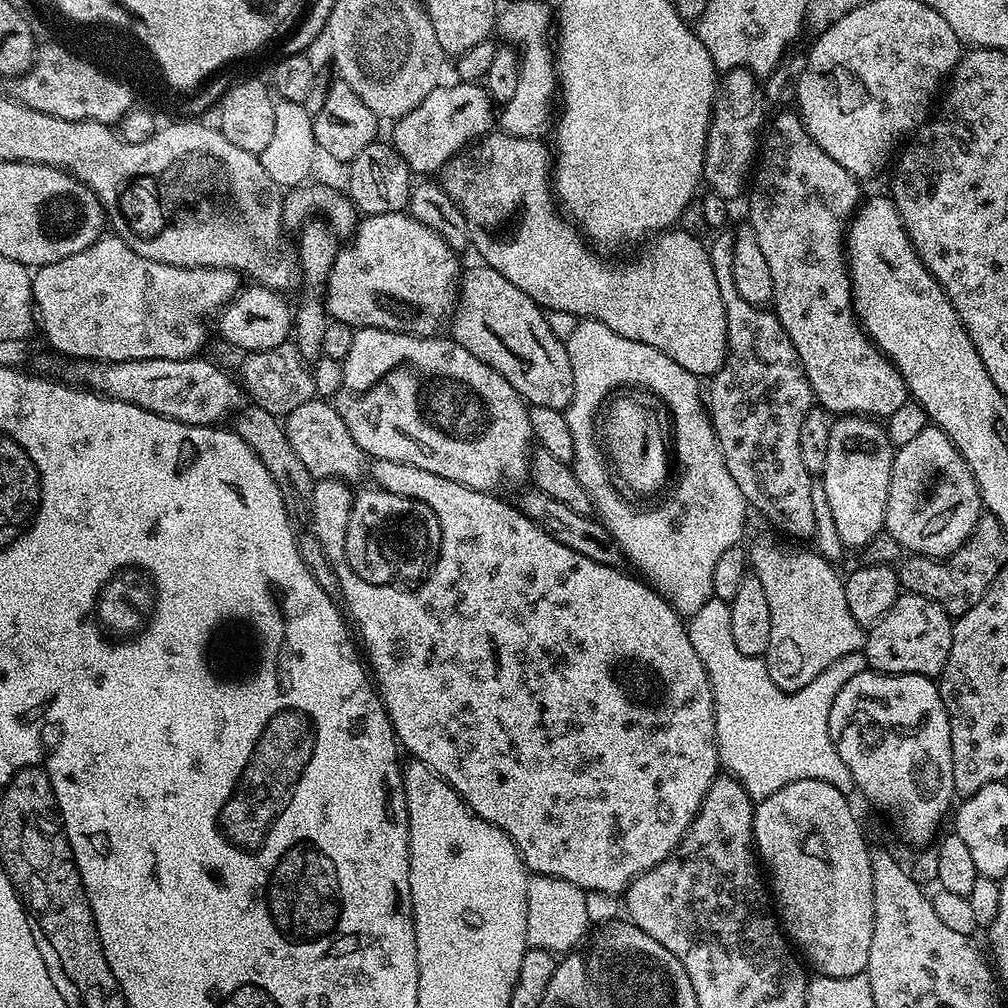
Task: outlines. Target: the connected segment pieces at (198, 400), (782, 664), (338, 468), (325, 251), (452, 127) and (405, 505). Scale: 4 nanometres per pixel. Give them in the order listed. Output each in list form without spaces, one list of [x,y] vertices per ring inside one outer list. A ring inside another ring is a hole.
[[[205,358],[190,360],[127,360],[109,364],[103,361],[73,359],[65,370],[63,379],[73,386],[83,386],[99,392],[112,400],[130,402],[142,406],[159,416],[177,420],[183,424],[216,426],[224,419],[235,417],[246,404],[246,393],[235,375],[223,372]]]
[[[756,544],[747,549],[749,565],[753,575],[762,583],[770,607],[770,645],[764,661],[771,681],[783,692],[797,692],[803,686],[808,686],[831,662],[861,651],[866,639],[865,629],[854,620],[847,605],[843,577],[833,569],[835,567],[831,561],[811,547],[792,547],[796,548],[771,548],[768,544]]]
[[[314,398],[310,402],[302,402],[288,416],[283,417],[284,433],[294,446],[294,454],[302,458],[306,470],[316,480],[339,478],[345,482],[353,482],[364,472],[366,457],[364,451],[350,438],[350,430],[342,422],[338,410],[327,399]]]
[[[313,218],[307,221],[307,223],[305,223],[303,227],[299,229],[299,232],[300,232],[300,252],[298,251],[298,268],[299,268],[299,271],[302,273],[302,280],[304,276],[305,300],[302,301],[300,305],[298,306],[295,305],[295,308],[294,308],[294,343],[296,345],[297,350],[299,350],[299,352],[302,354],[302,358],[306,362],[312,362],[312,361],[315,361],[317,357],[319,357],[322,353],[322,337],[326,335],[326,326],[330,322],[330,313],[326,307],[325,301],[321,299],[321,297],[325,295],[326,289],[328,287],[328,275],[330,275],[332,272],[332,263],[336,261],[336,253],[338,251],[338,243],[336,244],[336,240],[338,240],[338,234],[334,231],[334,229],[332,228],[332,225],[328,223],[327,219],[324,219],[324,218]]]
[[[451,83],[430,90],[428,97],[418,106],[414,106],[410,114],[391,125],[390,143],[413,173],[439,173],[449,160],[459,156],[473,141],[493,131],[497,123],[498,112],[494,101],[483,86],[479,83]]]
[[[379,486],[357,491],[352,498],[352,513],[346,526],[346,546],[344,561],[349,564],[354,574],[371,584],[403,585],[405,582],[423,581],[429,571],[428,564],[437,563],[442,552],[444,539],[440,533],[440,523],[435,508],[426,506],[417,500],[411,501],[407,496],[390,494]]]

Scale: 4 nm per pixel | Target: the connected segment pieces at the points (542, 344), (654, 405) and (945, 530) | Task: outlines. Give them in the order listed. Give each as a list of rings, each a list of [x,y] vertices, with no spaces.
[[[487,266],[479,267],[472,268],[469,272],[467,269],[459,281],[458,303],[450,320],[451,339],[470,350],[474,358],[486,362],[486,366],[498,370],[498,374],[502,374],[502,378],[506,378],[506,382],[510,382],[510,386],[514,386],[517,394],[532,408],[546,406],[567,409],[574,394],[574,370],[570,366],[567,343],[552,329],[545,309],[535,304],[526,294],[522,294],[522,290],[514,286],[514,282],[506,282],[506,278],[498,274],[498,270]]]
[[[621,383],[612,385],[606,398],[601,397],[592,413],[592,443],[600,454],[601,464],[604,464],[604,474],[607,486],[612,488],[613,495],[624,500],[636,514],[654,512],[652,510],[652,494],[662,490],[670,480],[672,466],[668,460],[668,430],[676,428],[674,418],[666,418],[666,412],[658,410],[658,396],[649,393],[636,383]]]
[[[926,427],[906,446],[895,449],[884,527],[901,549],[917,556],[946,557],[964,544],[981,515],[982,501],[974,474],[941,428]]]

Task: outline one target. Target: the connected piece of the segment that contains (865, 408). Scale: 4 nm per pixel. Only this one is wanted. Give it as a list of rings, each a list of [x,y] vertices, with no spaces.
[[[780,112],[770,124],[771,120],[754,168],[756,181],[751,181],[747,193],[746,220],[752,225],[758,247],[770,265],[771,303],[776,317],[782,322],[790,342],[794,342],[794,350],[798,350],[798,358],[806,370],[806,378],[819,407],[837,417],[886,418],[894,414],[898,406],[909,403],[910,397],[902,374],[873,344],[852,307],[852,281],[848,279],[846,263],[846,229],[862,200],[861,181],[852,176],[846,166],[838,166],[838,162],[834,162],[834,158],[830,158],[814,138],[810,138],[799,112]]]

